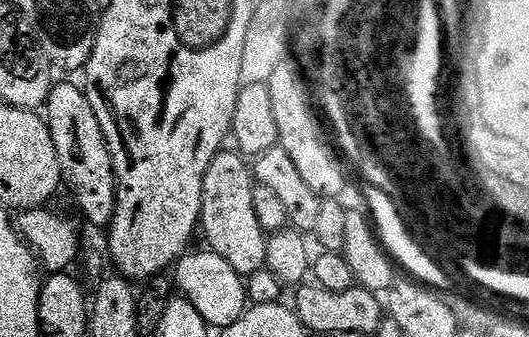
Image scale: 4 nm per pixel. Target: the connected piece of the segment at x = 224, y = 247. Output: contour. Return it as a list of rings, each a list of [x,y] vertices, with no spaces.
[[[229,151],[219,152],[208,168],[204,180],[201,228],[213,252],[225,258],[242,276],[250,276],[266,267],[269,238],[256,210],[257,182],[254,171],[240,153]]]

